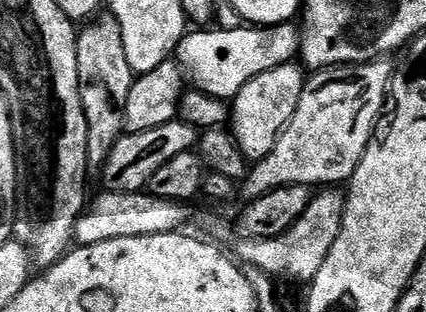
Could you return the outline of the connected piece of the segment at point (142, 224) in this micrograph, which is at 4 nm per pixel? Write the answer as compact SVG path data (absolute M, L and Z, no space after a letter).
M112 191L94 196L93 202L79 219L77 239L82 246L97 245L101 241L113 241L117 237L149 237L178 232L187 223L188 208L181 203L170 203L156 195L143 191Z

